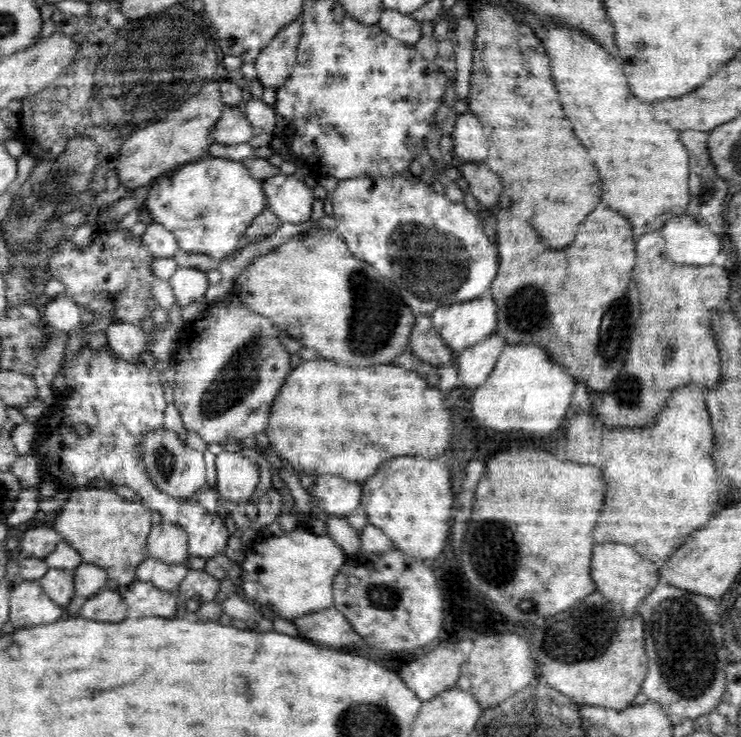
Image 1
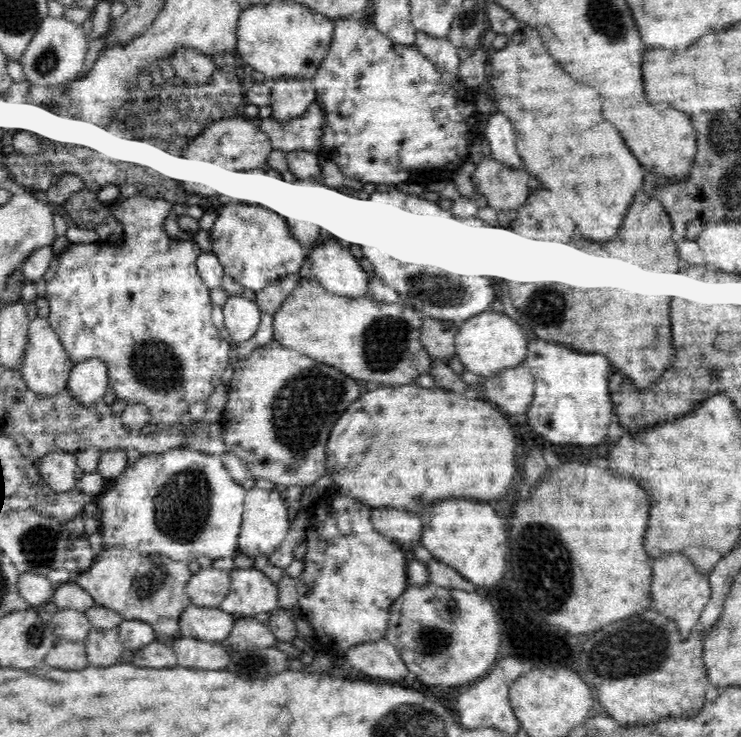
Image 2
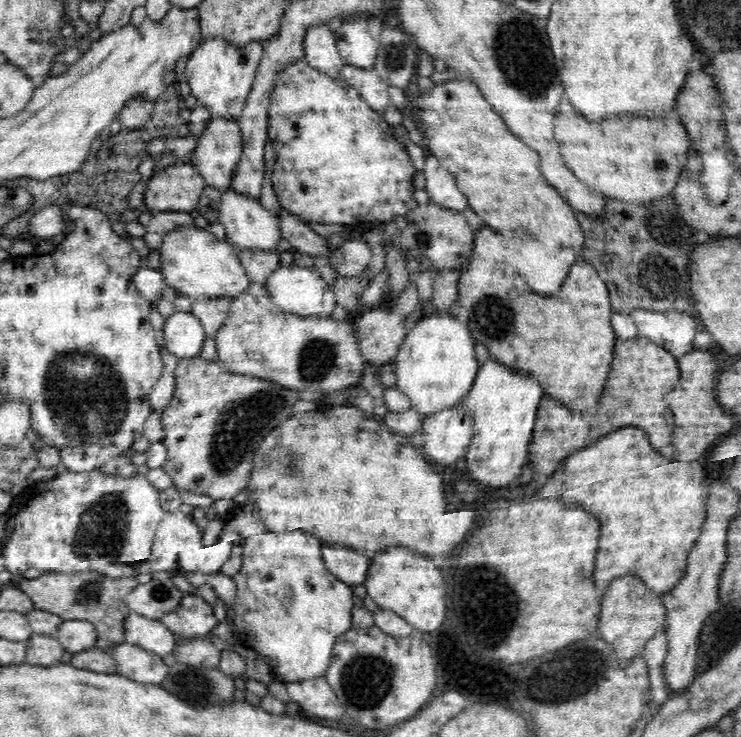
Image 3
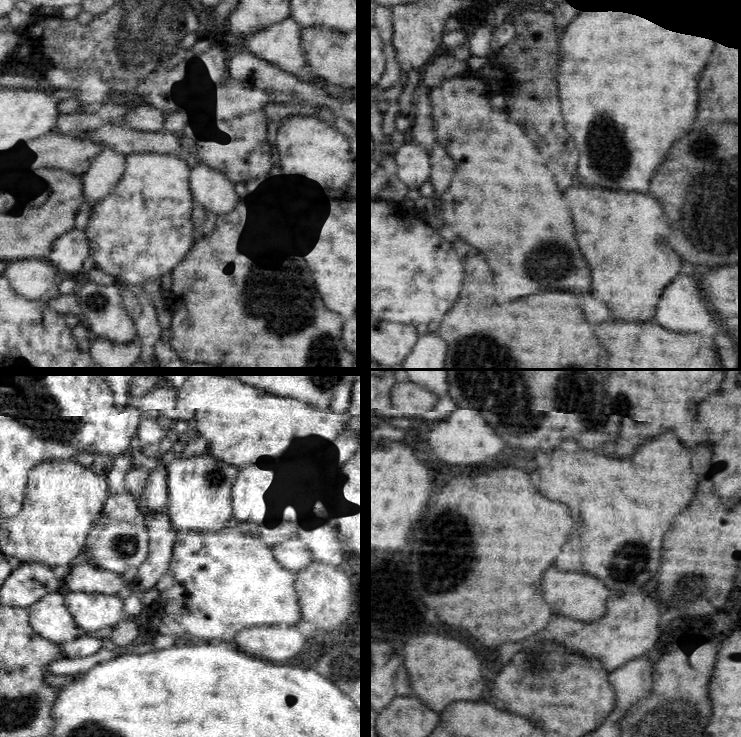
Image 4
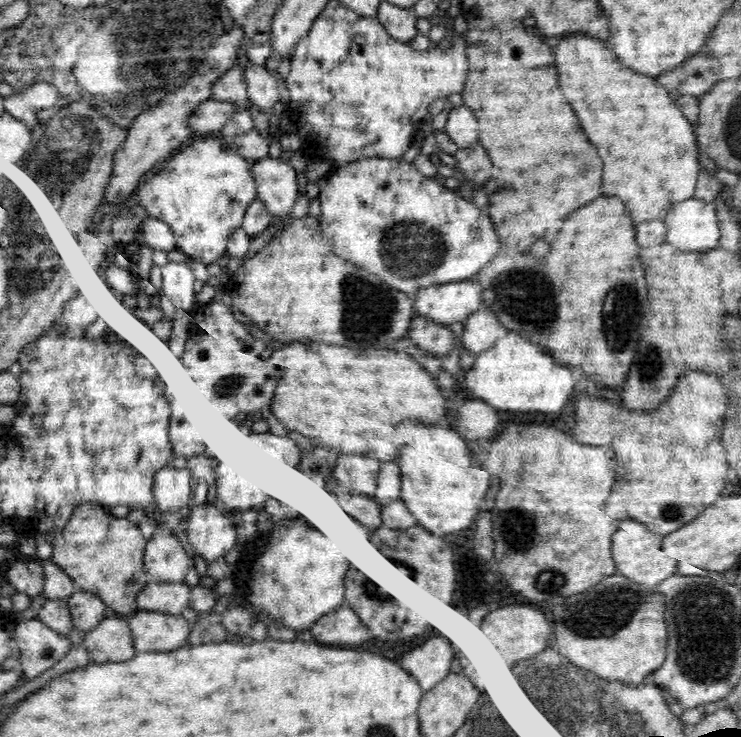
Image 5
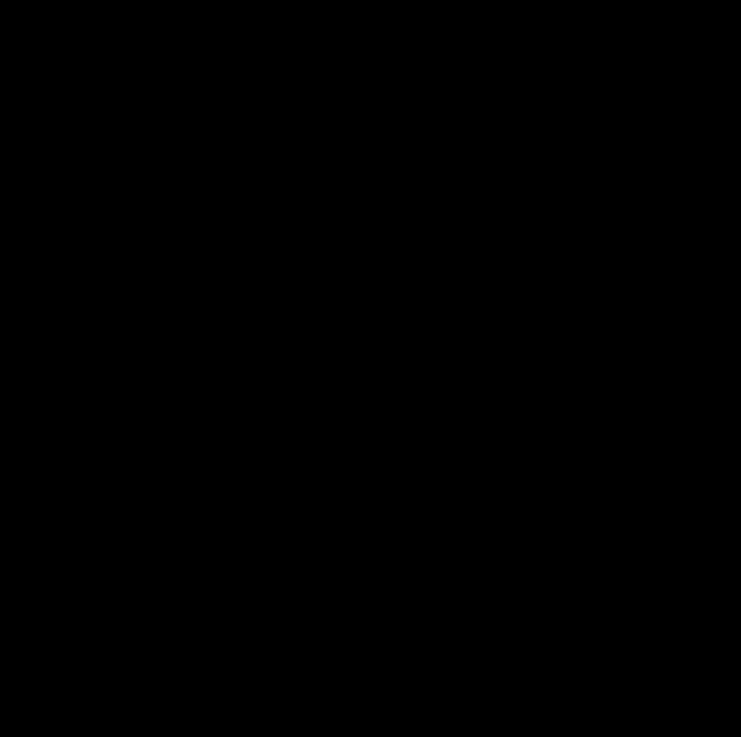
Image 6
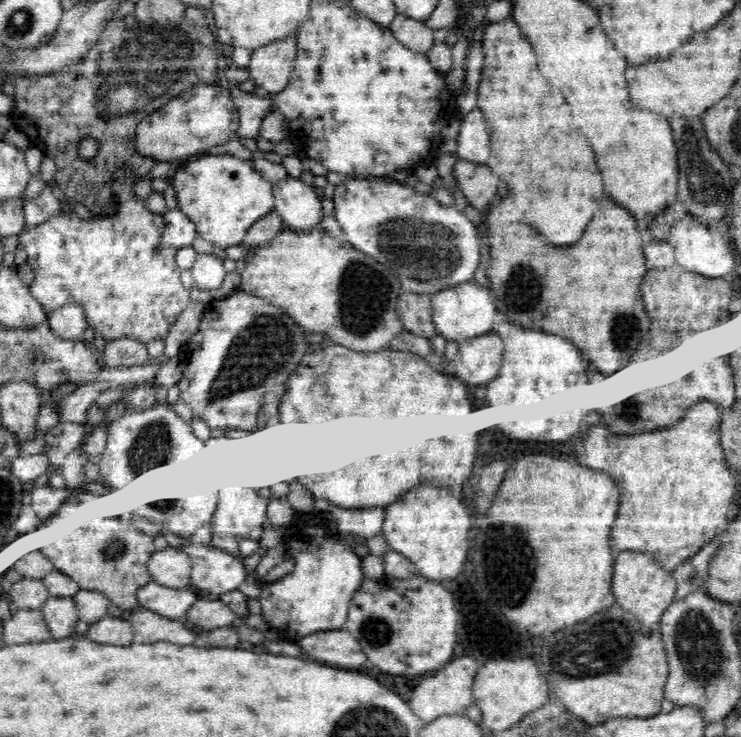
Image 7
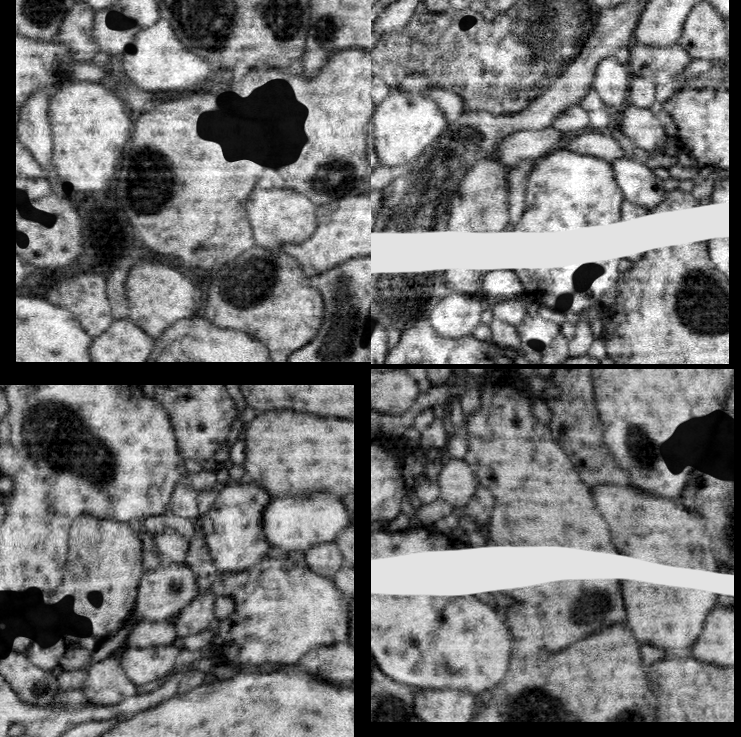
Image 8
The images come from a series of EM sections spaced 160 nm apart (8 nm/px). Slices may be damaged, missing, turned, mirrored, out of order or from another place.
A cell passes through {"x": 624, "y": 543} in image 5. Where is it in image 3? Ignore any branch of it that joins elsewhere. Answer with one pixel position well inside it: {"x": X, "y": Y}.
{"x": 631, "y": 615}

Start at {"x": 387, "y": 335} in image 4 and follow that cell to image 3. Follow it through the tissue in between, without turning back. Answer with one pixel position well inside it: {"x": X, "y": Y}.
{"x": 437, "y": 363}

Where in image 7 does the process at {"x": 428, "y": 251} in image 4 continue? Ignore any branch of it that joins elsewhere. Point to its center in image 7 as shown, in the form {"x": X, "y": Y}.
{"x": 427, "y": 247}

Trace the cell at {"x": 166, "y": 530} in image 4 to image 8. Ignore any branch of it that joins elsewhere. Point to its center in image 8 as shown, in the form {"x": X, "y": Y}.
{"x": 197, "y": 616}

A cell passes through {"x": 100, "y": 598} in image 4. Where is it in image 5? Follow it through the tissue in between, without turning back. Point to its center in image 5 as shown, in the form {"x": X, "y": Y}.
{"x": 152, "y": 632}

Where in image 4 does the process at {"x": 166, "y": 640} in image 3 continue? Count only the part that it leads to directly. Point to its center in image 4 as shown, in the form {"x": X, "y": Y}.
{"x": 83, "y": 576}

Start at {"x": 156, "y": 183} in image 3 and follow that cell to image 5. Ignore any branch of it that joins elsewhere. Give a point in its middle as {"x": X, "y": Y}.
{"x": 153, "y": 136}

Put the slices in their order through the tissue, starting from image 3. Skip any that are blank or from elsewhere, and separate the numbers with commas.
3, 2, 7, 1, 5, 8, 4

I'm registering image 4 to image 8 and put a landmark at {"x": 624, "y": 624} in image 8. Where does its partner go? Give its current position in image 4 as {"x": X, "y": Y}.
{"x": 578, "y": 287}

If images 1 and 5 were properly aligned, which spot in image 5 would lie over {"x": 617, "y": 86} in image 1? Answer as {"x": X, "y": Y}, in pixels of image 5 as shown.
{"x": 610, "y": 63}

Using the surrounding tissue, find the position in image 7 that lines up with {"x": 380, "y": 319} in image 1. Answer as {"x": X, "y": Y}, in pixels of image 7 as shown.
{"x": 373, "y": 301}

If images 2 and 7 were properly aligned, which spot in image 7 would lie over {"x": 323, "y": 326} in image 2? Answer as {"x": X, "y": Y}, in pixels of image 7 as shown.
{"x": 296, "y": 276}

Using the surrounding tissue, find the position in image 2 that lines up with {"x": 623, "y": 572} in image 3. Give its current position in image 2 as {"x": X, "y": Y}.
{"x": 679, "y": 556}

